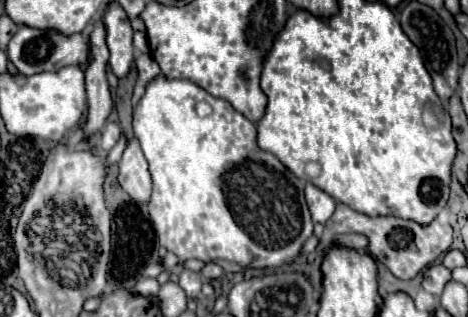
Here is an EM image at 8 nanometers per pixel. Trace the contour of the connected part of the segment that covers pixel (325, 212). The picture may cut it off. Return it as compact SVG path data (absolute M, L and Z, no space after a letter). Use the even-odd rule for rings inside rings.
M307 183L307 187L305 187L305 199L307 199L307 205L311 209L311 215L313 215L315 223L325 223L333 215L335 205L337 205L331 195L321 191L313 183Z

